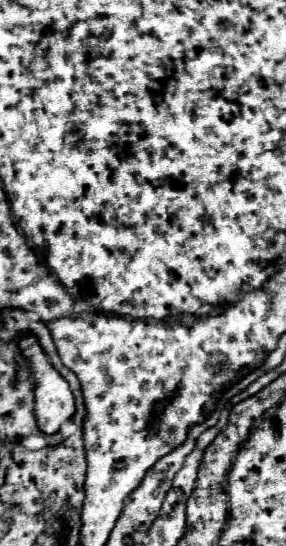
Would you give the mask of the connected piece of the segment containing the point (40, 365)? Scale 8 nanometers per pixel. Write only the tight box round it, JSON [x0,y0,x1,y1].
[19,332,75,434]

